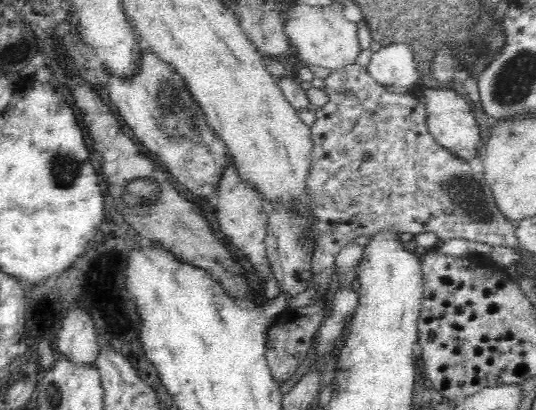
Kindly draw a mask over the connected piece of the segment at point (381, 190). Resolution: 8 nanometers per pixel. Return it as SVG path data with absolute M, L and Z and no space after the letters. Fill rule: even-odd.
M365 23L360 27L362 51L354 65L346 65L330 71L324 79L324 90L328 103L315 109L315 121L311 126L315 149L313 171L308 179L308 194L311 195L311 209L315 211L316 246L311 257L312 278L310 285L316 293L316 303L302 307L284 308L268 328L265 337L264 357L272 379L278 384L286 383L294 377L298 367L306 361L308 349L312 345L314 333L326 315L326 299L330 281L334 279L335 255L348 240L365 241L380 228L394 228L400 233L433 233L440 241L454 238L479 241L491 246L508 246L520 249L515 234L516 224L504 216L498 208L490 184L483 173L474 173L466 161L458 160L436 144L428 132L426 123L426 103L420 102L401 90L388 92L370 75L364 65L370 63L373 52L370 50L371 31Z

